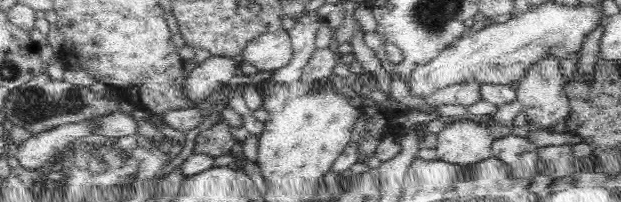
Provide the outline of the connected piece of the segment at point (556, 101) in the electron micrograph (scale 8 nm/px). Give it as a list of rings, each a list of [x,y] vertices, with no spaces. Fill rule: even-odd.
[[[549,55],[532,65],[529,65],[523,78],[519,79],[519,89],[516,98],[524,107],[529,124],[537,128],[547,128],[553,124],[565,120],[569,114],[569,97],[565,95],[566,80],[561,74],[561,59],[555,55]]]

